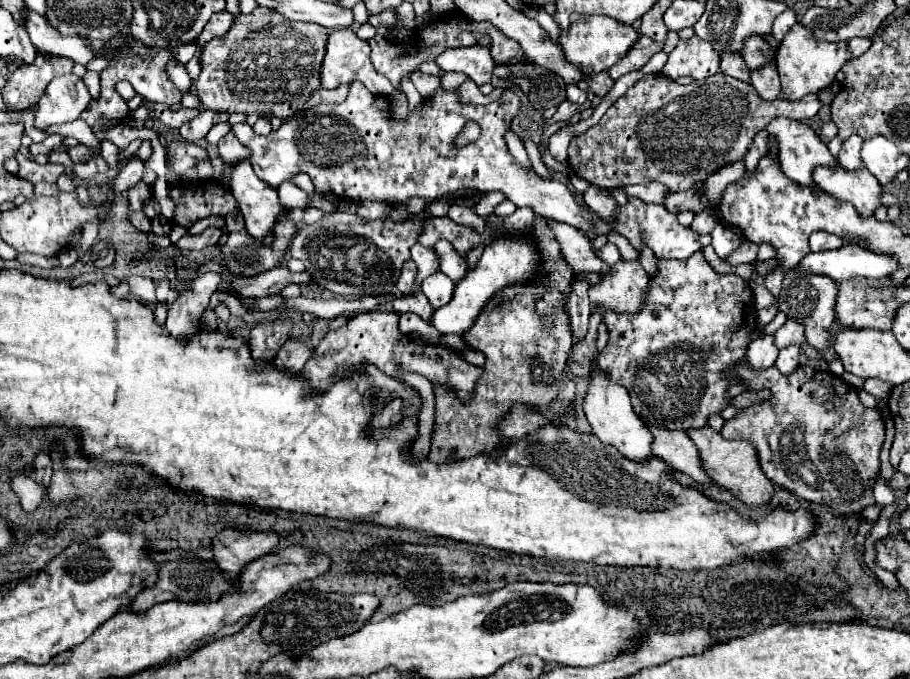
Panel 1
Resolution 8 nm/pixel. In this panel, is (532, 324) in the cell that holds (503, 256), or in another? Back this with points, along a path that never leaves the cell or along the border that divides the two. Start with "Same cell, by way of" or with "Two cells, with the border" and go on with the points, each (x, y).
Two cells, with the border (483, 309), (486, 303), (495, 298), (499, 292), (511, 288), (512, 285), (523, 284), (531, 280), (532, 277), (536, 277), (537, 273)

